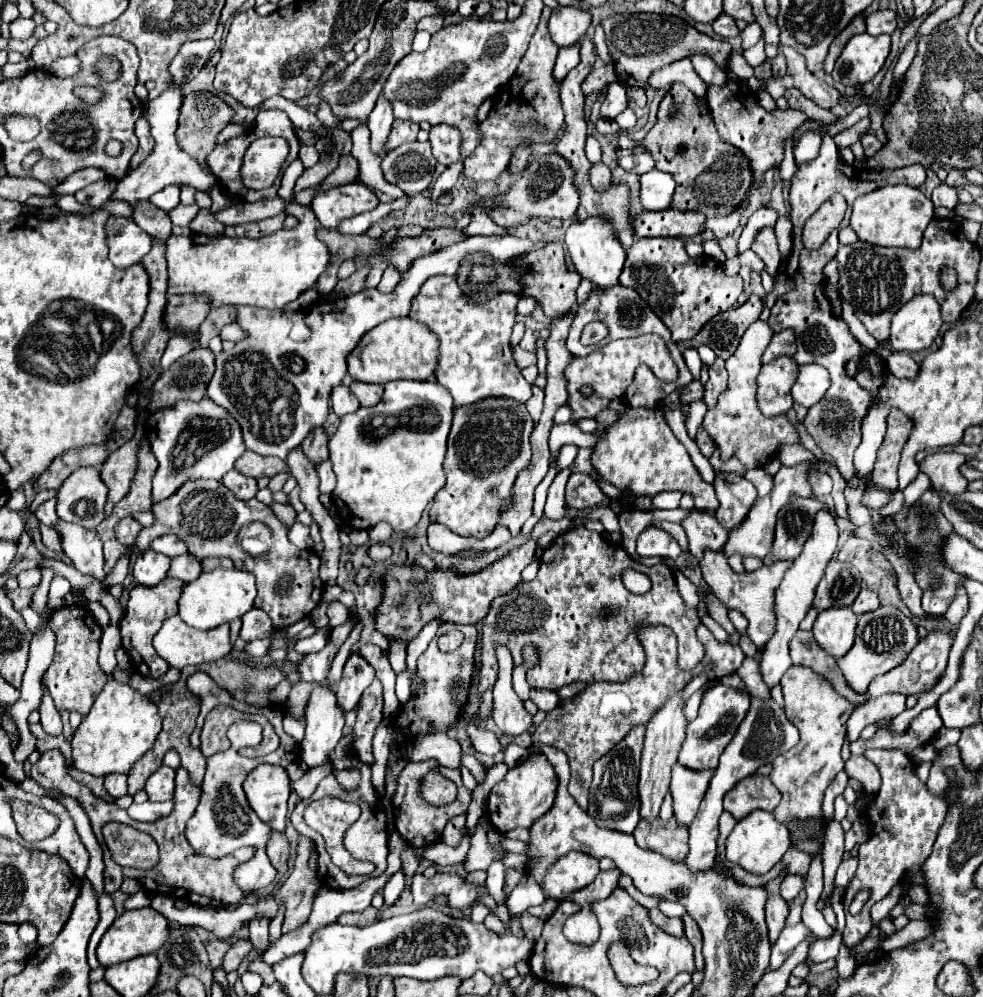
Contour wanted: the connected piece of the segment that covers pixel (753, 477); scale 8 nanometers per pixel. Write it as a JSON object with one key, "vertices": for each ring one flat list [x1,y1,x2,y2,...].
{"vertices":[[762,467,746,471,744,477,746,477,748,481,752,481,752,485,758,489,758,495,760,495,760,497,764,497,764,495,770,493,770,489,772,489,772,477,768,477]]}

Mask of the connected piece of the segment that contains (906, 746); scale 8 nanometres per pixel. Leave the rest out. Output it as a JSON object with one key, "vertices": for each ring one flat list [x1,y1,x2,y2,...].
{"vertices":[[928,707,910,721,908,731,892,735,888,733,888,729,880,729,872,739,858,739,850,743,850,751,852,755,862,755,866,749,882,747,882,749,902,749,906,753,912,753,916,747,930,743,942,727,944,723,936,707]]}

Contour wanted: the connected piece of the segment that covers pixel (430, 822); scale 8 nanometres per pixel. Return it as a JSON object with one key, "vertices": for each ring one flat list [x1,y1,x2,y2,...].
{"vertices":[[410,761,410,763,402,769,402,773,400,773,400,777,398,777,398,789,396,789,396,793,393,797,394,825,396,831,398,831,408,843,412,843,414,847,432,845,432,843,442,835,444,825,448,823,448,819,452,819,454,815,466,813,466,811,468,811,468,805,470,805,470,793,464,789,462,779,460,779,460,773,454,773,452,769,446,769,446,767,440,767,440,773,442,773,446,779,450,779,450,781,456,783,456,787,458,787,458,797,456,797,456,801,450,803,450,805,444,805,444,807,430,807,426,801,422,801,422,799,418,797,418,783,420,783,420,779,426,775,428,769,432,769,432,767,436,767,436,765,438,765,436,761,428,761,428,763,414,763,414,761]]}

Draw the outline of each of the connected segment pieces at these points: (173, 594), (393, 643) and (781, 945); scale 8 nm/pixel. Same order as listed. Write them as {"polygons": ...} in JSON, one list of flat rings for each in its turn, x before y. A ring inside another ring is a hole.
{"polygons":[[[166,577,156,587,136,585,130,589,126,613,124,613,124,619,120,621,120,635,122,635,122,647,126,649,126,653,132,657,132,661,136,665,134,671,138,671,144,677,158,679,162,673,168,671,168,663,152,647,152,637,158,633,164,619,178,613,178,599,180,599,182,587,184,587,184,581]],[[390,637,388,639,388,661,392,665,392,669,396,673,404,671,406,669,406,663,404,663,404,657,406,657,406,643,402,639,396,639,396,637]],[[798,923,794,927,784,927,778,941,772,945,772,957,768,969,778,969,784,963,784,959,794,951,794,947,806,939,808,933,810,929,804,923]]]}

